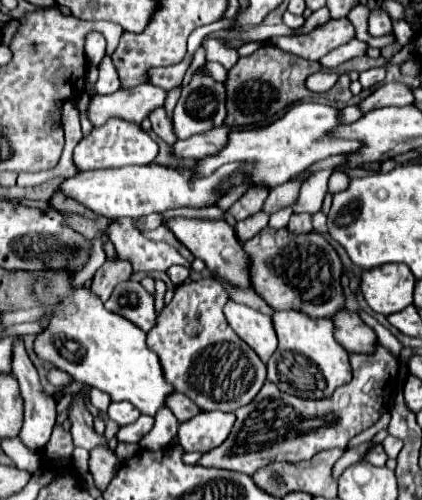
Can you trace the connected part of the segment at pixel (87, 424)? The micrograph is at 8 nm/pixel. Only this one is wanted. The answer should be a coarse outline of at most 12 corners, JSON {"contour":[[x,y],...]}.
{"contour":[[77,393],[69,419],[73,443],[87,451],[107,447],[105,435],[95,433],[93,415]]}

